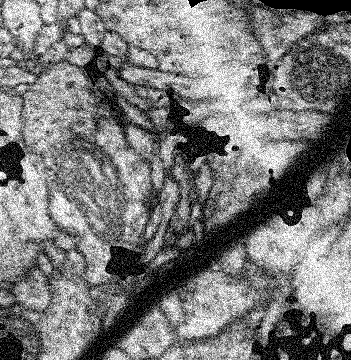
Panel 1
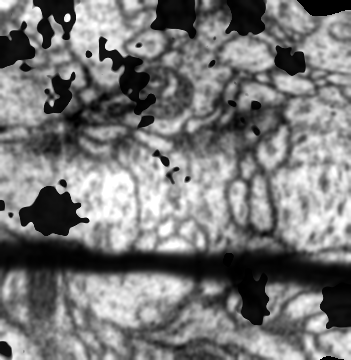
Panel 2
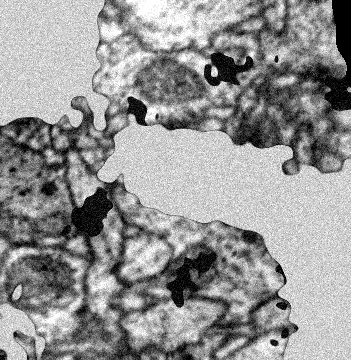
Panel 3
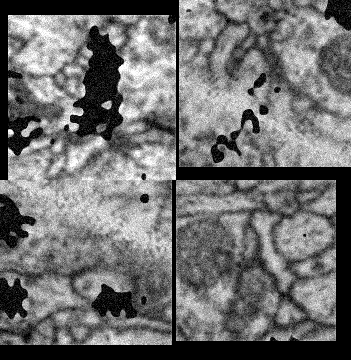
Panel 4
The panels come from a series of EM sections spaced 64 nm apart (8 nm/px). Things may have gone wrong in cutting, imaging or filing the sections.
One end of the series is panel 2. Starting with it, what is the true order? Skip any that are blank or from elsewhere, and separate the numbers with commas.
2, 4, 1, 3

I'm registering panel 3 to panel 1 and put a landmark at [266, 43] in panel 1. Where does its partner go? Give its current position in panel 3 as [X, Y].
[7, 236]

